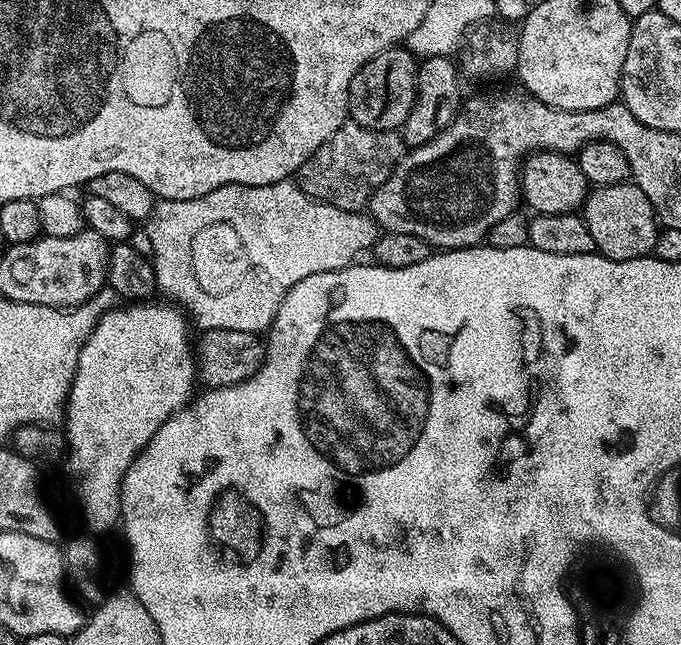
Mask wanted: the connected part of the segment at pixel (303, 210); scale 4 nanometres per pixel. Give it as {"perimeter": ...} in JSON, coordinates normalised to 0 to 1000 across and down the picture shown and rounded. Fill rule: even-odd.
{"perimeter":[[[420,278],[414,282],[392,285],[391,288],[361,288],[360,285],[333,285],[332,288],[317,290],[307,301],[297,302],[295,307],[285,309],[231,309],[223,319],[220,333],[213,343],[211,352],[217,360],[225,381],[225,391],[220,398],[228,419],[229,443],[238,454],[242,453],[245,464],[251,470],[263,474],[279,491],[283,504],[289,502],[289,510],[304,512],[319,509],[320,512],[349,512],[351,515],[374,515],[377,518],[392,516],[399,507],[399,496],[405,490],[408,474],[414,462],[420,462],[423,451],[443,431],[455,431],[455,425],[468,422],[489,422],[498,416],[510,416],[533,391],[539,392],[551,378],[555,364],[555,349],[545,333],[533,327],[515,329],[514,326],[496,326],[496,319],[474,316],[471,310],[457,310],[454,304],[443,296],[436,281]],[[363,440],[374,440],[373,453],[366,460],[355,460],[355,447]]]}

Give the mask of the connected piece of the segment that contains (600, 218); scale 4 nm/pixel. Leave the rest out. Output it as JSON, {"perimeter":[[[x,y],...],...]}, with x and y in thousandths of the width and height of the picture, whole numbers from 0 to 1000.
{"perimeter":[[[931,282],[871,290],[858,307],[855,333],[880,395],[897,403],[930,403],[959,395],[966,361],[963,329]]]}

